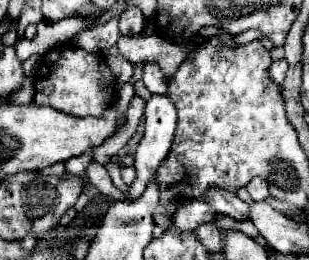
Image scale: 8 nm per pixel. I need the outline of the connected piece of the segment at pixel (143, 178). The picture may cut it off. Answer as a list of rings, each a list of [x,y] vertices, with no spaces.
[[[152,95],[146,101],[144,119],[146,131],[134,155],[134,167],[138,175],[136,181],[130,185],[130,199],[140,197],[140,193],[146,189],[146,183],[154,177],[156,169],[168,155],[176,129],[176,107],[168,99],[168,95]]]

